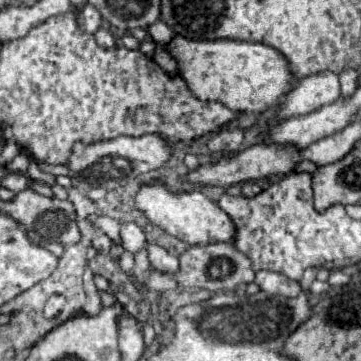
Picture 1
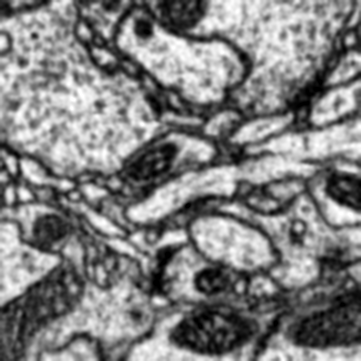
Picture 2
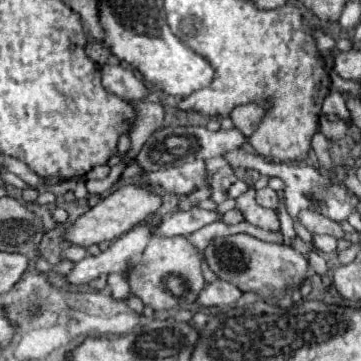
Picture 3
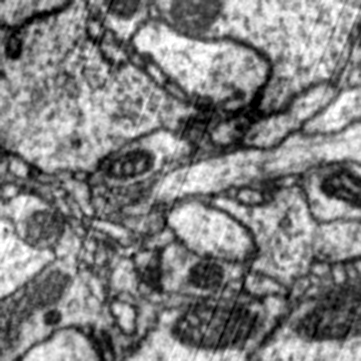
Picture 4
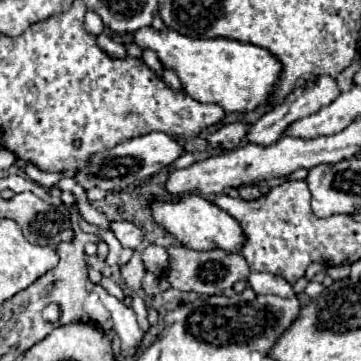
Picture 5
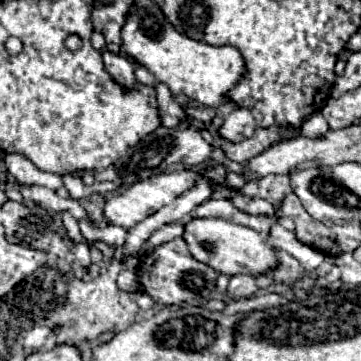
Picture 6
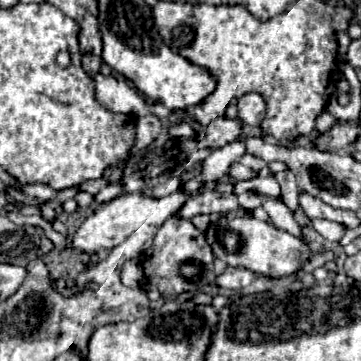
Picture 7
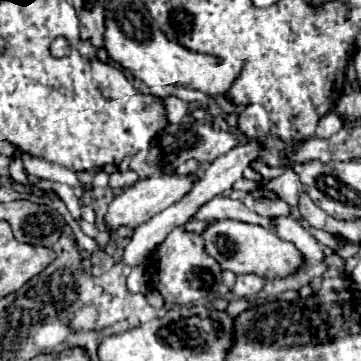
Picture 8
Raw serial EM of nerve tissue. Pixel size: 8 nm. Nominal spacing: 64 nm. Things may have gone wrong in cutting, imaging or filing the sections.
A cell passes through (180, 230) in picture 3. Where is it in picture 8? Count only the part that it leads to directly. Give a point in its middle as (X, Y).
(221, 208)

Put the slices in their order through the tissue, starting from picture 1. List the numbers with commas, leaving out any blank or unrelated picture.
1, 5, 4, 2, 6, 8, 7, 3

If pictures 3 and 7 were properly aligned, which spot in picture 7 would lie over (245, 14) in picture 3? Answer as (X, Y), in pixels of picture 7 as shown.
(237, 27)

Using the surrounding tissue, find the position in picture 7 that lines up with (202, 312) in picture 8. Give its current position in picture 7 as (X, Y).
(198, 303)

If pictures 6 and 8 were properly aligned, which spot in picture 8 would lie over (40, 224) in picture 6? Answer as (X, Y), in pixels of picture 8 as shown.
(52, 220)

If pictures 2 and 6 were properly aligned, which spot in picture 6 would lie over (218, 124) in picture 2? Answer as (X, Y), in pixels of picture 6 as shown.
(230, 127)

